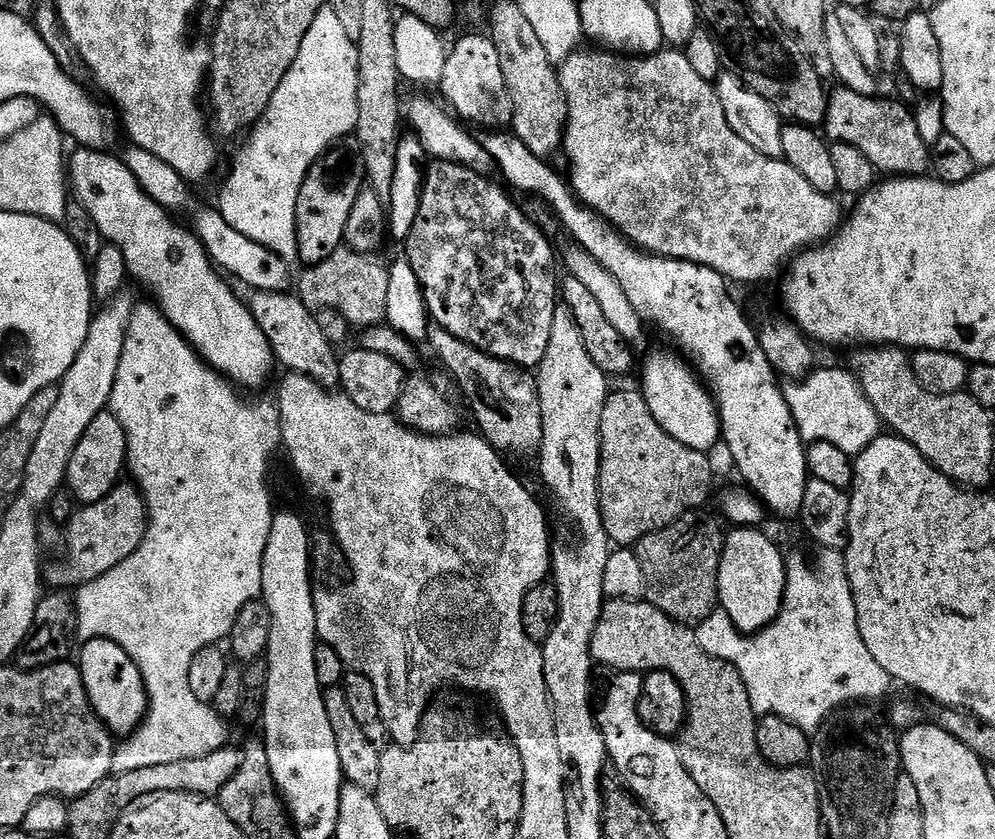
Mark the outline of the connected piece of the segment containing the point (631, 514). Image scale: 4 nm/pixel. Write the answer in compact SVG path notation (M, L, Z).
M613 391L609 395L606 406L602 406L600 427L600 513L613 545L635 546L643 536L670 526L679 516L703 509L712 492L712 476L714 469L705 453L682 446L678 438L670 438L670 434L654 422L643 391Z

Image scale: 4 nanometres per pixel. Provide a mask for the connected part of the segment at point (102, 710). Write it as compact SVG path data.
M89 640L83 647L78 667L86 686L88 703L92 705L98 718L113 734L128 734L139 729L140 721L145 719L150 705L148 692L144 689L144 679L138 666L134 666L130 654L126 654L122 646L109 640Z

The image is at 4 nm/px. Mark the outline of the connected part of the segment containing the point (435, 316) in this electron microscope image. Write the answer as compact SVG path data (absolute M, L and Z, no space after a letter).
M436 160L429 163L424 173L424 189L420 195L418 218L414 218L414 230L410 230L406 247L408 247L406 258L414 274L418 274L418 282L424 291L424 304L435 327L444 328L450 334L454 334L454 338L462 338L462 342L508 364L516 364L525 370L539 369L546 354L546 346L550 342L550 326L554 326L554 314L558 307L558 280L556 284L558 256L552 253L552 244L544 237L543 230L494 181L487 180L477 169L467 168L466 165L456 164L452 160Z

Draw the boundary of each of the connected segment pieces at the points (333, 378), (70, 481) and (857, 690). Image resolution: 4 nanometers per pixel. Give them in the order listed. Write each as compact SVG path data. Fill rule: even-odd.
M253 291L246 303L252 311L254 322L258 322L262 334L266 334L268 345L277 365L288 372L297 372L310 377L329 390L340 383L340 361L337 349L322 336L316 321L316 312L301 302L299 295L285 292Z
M111 410L100 412L98 418L94 418L94 422L90 422L89 428L82 434L78 446L74 446L66 477L68 491L81 505L93 504L106 498L106 494L110 494L121 483L120 471L125 471L127 458L128 443L122 422L118 422Z
M820 548L817 556L813 558L812 564L807 564L800 556L789 555L786 560L786 586L784 587L784 601L780 607L780 613L774 618L772 624L767 624L761 632L753 632L745 634L737 630L734 622L730 622L730 618L723 610L717 610L710 615L701 624L695 625L694 631L698 638L698 646L702 646L702 650L706 650L706 654L710 654L719 660L725 660L728 664L738 670L738 674L742 674L742 682L746 686L746 690L750 694L750 706L755 710L757 717L761 716L781 716L790 722L794 722L801 730L809 734L815 733L816 729L832 715L833 712L851 705L853 702L876 702L879 696L884 696L888 692L888 687L894 684L890 674L886 674L886 670L882 670L882 666L878 666L878 661L874 659L874 654L870 654L870 650L866 650L866 642L862 642L862 634L858 630L858 610L854 606L854 594L850 590L850 578L846 570L846 562L844 561L843 551L835 548Z

